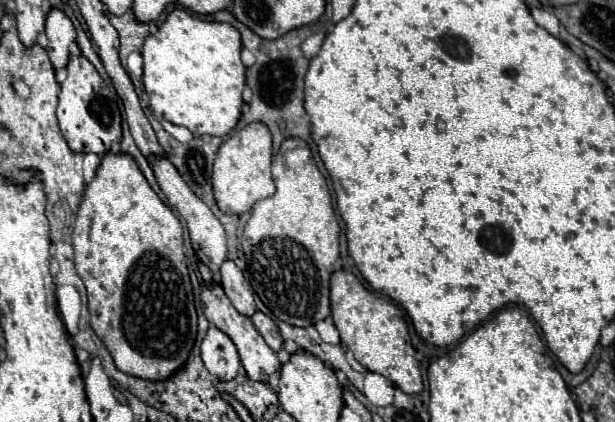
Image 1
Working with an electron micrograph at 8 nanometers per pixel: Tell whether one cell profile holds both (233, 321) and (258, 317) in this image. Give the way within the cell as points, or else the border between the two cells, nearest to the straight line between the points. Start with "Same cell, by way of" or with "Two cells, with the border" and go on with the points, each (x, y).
Two cells, with the border (251, 317), (259, 334), (277, 353)

